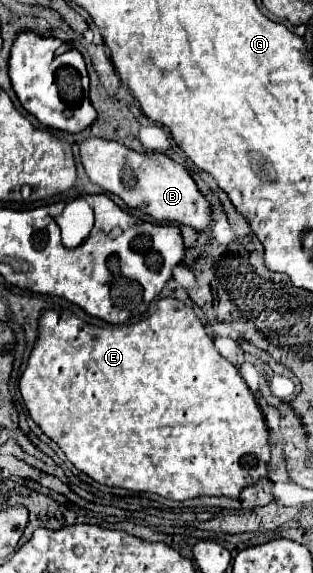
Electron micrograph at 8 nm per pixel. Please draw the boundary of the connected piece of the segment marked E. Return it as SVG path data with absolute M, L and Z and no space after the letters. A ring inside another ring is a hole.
M174 297L160 299L152 315L132 325L98 327L82 321L72 311L56 311L56 309L42 311L38 319L38 337L18 387L30 417L42 429L42 433L48 435L64 451L64 455L74 467L78 467L82 473L86 473L88 477L92 477L102 485L124 487L130 491L148 491L148 493L168 497L172 501L186 501L192 497L238 497L244 487L254 485L260 477L266 475L266 467L270 461L268 429L266 429L264 415L256 403L256 397L252 395L250 387L242 379L238 367L218 353L212 337L208 337L194 309L186 307L182 301Z

